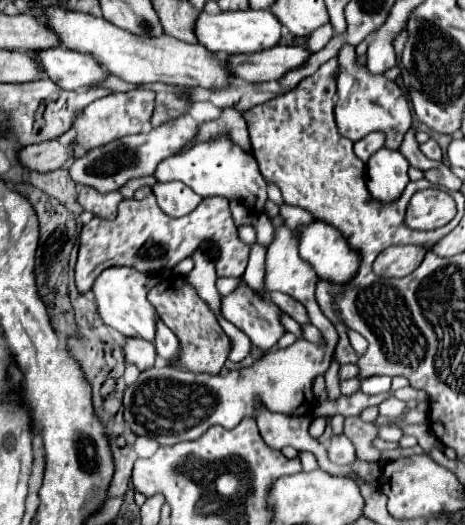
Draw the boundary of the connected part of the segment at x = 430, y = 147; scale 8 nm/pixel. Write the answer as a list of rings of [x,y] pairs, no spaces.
[[[430,138],[428,142],[424,142],[424,144],[420,144],[420,150],[424,152],[424,156],[428,156],[430,160],[442,160],[442,150],[440,150],[440,146]]]

